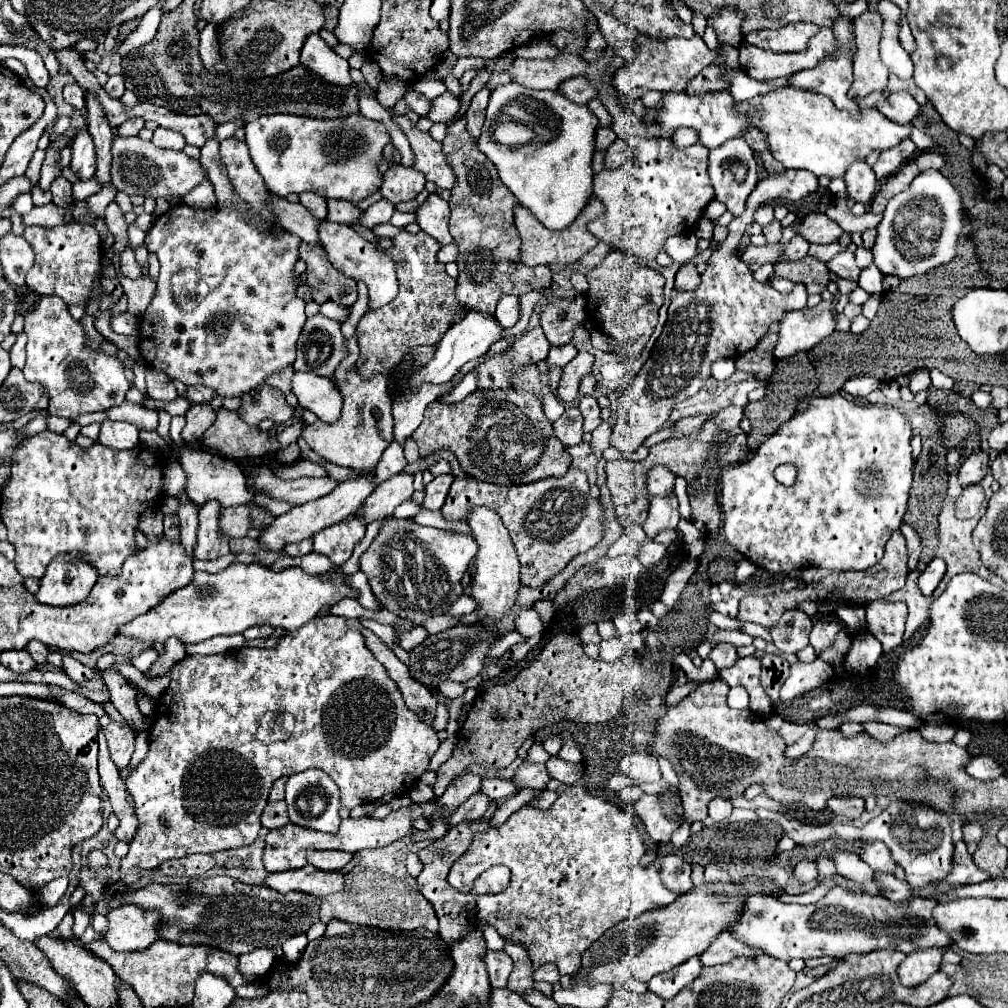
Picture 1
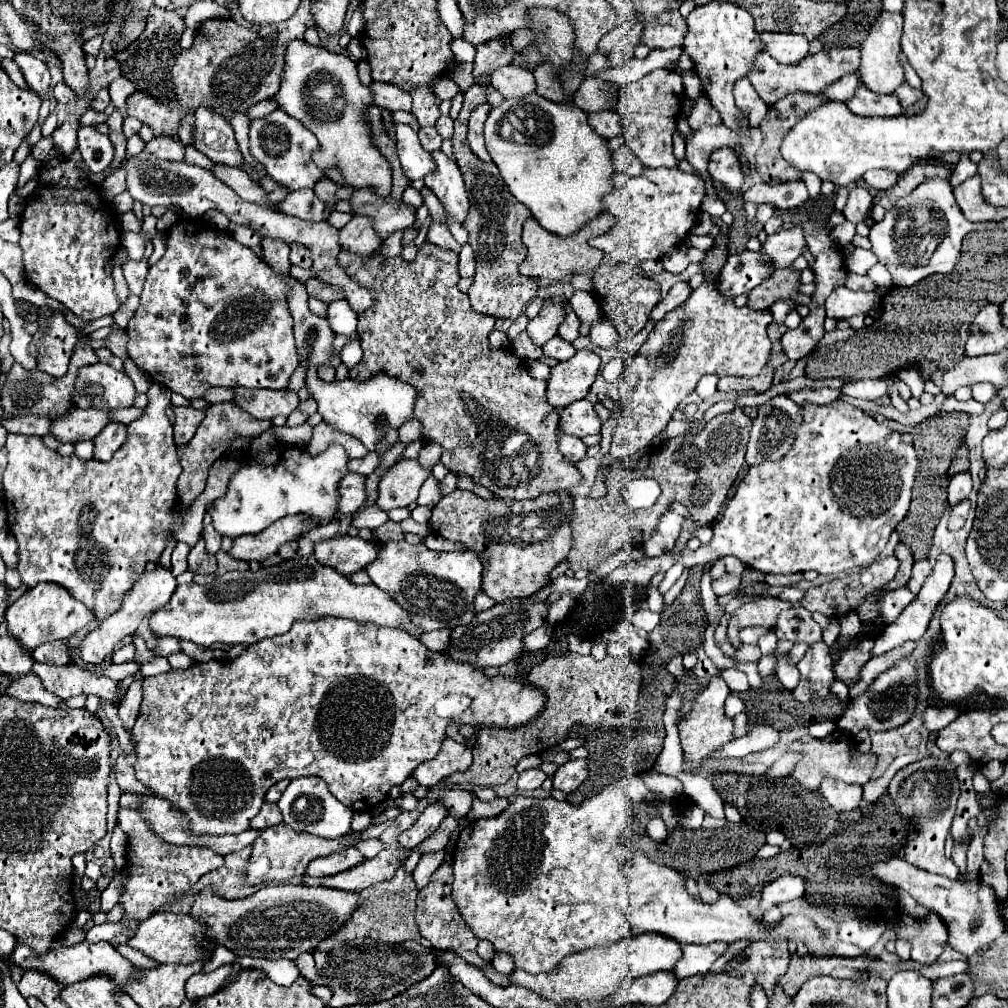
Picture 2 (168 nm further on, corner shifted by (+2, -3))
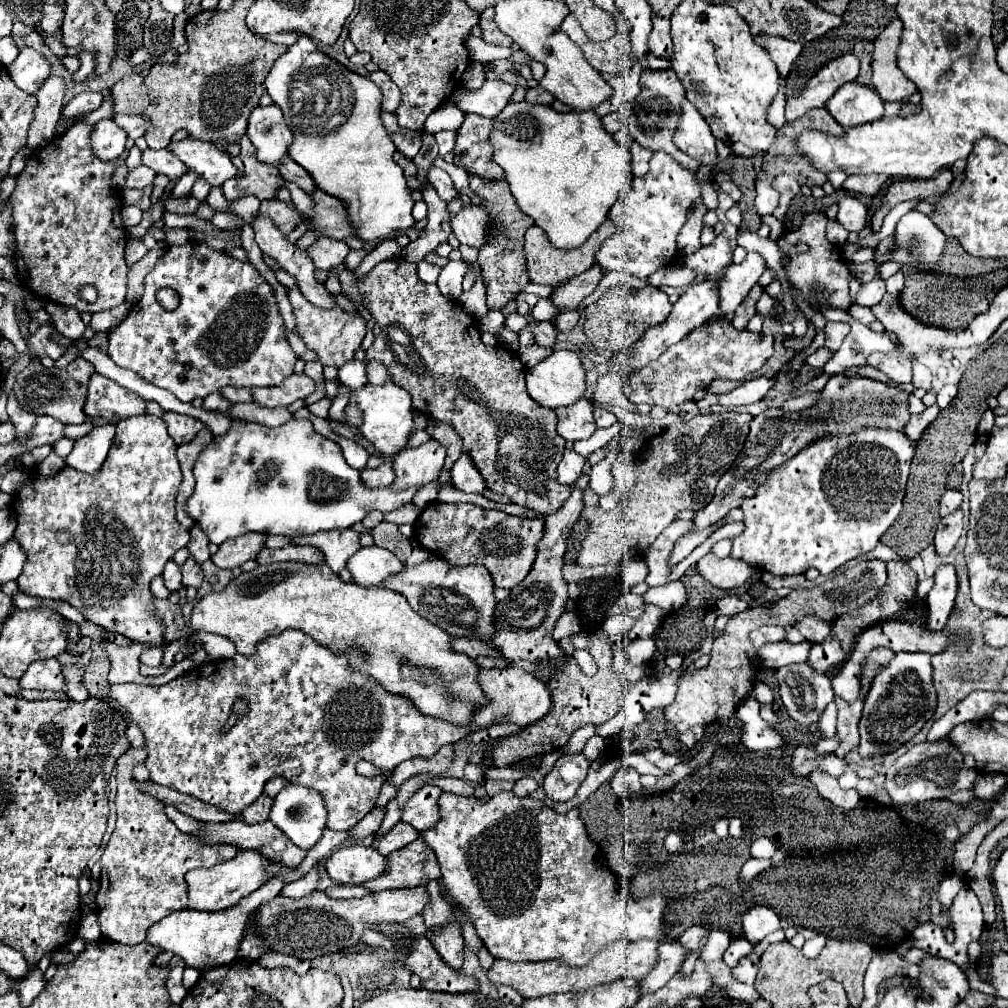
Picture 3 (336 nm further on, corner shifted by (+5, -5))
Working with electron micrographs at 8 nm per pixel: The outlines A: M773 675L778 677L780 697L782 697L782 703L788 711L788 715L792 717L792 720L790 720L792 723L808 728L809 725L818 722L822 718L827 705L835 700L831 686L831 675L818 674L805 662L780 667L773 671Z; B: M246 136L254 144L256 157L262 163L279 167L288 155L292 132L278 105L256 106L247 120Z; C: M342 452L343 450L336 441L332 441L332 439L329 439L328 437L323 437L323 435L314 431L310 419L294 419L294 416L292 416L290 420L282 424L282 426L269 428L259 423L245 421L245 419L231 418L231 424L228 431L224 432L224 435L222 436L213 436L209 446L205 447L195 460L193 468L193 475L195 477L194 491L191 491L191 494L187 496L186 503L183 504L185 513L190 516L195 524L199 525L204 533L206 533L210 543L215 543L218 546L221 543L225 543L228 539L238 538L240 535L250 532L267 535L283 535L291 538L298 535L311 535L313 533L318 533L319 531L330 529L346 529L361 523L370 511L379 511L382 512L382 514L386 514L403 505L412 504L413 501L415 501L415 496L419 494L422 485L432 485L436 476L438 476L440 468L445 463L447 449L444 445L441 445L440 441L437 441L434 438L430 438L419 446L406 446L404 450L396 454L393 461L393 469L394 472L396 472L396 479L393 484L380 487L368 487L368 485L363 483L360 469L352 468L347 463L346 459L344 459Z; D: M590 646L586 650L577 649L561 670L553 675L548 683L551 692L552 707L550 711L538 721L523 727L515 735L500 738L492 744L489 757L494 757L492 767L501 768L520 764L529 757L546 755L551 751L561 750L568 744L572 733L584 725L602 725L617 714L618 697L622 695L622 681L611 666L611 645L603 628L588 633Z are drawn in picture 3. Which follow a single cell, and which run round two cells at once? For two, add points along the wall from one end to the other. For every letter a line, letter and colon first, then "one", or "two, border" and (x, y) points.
A: one
B: one
C: two, border (392, 485), (395, 487), (421, 485)
D: two, border (586, 649), (596, 666), (594, 674), (584, 673), (577, 666), (572, 656)

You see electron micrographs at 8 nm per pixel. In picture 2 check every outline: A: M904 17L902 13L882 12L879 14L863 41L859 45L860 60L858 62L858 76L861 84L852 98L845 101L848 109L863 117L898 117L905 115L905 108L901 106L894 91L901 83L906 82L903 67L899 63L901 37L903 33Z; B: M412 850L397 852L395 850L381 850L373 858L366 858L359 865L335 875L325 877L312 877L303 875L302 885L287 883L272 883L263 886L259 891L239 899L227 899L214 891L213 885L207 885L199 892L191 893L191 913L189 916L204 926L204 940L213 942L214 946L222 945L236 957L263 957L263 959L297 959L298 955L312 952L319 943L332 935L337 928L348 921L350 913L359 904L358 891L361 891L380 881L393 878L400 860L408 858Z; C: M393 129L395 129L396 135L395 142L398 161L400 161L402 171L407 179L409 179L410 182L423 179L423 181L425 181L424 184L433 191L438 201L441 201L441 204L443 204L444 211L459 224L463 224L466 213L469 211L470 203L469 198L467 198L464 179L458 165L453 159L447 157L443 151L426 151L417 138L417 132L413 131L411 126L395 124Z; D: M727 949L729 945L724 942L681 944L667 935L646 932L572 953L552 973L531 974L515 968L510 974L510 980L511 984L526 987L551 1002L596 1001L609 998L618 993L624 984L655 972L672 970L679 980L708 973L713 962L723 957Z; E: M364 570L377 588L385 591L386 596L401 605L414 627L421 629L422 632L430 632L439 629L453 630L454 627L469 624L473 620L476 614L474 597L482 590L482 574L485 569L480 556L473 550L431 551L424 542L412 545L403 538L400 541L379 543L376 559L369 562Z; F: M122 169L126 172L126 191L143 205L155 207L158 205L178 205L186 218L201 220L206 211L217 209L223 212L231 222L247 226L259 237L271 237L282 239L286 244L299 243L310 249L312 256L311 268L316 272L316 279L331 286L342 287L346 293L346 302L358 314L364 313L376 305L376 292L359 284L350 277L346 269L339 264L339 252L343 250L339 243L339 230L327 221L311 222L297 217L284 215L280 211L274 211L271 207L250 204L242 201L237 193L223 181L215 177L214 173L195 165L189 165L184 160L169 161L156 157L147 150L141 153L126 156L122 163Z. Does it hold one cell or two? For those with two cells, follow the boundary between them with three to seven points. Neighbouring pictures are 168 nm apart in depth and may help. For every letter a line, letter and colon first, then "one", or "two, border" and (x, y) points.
A: two, border (861, 84), (878, 94), (893, 94)
B: two, border (302, 885), (320, 885), (357, 892)
C: two, border (430, 152), (429, 155), (432, 158), (433, 167), (423, 178)
D: two, border (682, 944), (681, 956), (672, 970)
E: one
F: one

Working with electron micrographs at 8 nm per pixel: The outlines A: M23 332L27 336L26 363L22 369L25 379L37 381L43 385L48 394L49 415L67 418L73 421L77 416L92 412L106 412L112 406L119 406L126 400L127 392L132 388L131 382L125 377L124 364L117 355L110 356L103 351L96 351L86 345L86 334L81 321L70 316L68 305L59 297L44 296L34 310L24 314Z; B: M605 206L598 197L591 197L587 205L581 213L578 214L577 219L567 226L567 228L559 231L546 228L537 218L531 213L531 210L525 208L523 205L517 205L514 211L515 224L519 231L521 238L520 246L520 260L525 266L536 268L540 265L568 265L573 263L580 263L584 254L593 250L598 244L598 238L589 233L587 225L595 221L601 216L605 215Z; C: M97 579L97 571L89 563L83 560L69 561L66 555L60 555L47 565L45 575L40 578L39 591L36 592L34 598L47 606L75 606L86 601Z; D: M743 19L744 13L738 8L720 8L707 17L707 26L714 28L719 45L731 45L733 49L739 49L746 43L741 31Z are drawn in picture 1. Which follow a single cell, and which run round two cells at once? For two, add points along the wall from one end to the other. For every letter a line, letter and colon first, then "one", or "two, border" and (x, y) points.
A: one
B: one
C: one
D: one

